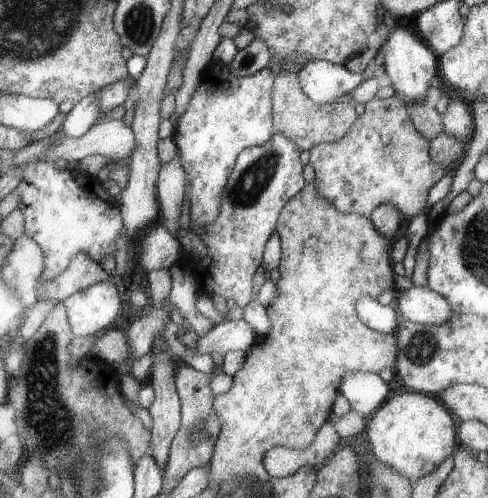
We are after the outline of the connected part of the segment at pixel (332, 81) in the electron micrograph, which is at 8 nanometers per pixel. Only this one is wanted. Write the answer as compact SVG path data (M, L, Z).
M323 60L303 64L297 76L303 92L319 106L333 104L339 96L349 96L361 84L361 74L351 74L343 66Z

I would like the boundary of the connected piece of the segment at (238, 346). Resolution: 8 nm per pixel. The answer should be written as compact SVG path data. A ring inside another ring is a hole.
M233 320L223 322L219 326L213 324L213 328L195 342L193 354L229 354L229 352L245 352L257 342L257 334L245 320Z

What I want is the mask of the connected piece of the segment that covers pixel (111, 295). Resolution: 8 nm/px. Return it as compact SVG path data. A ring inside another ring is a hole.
M101 282L85 292L73 294L63 304L67 308L73 338L97 336L97 332L109 326L119 314L119 296L109 282Z

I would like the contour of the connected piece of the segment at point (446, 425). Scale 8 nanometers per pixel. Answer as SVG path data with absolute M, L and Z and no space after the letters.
M401 392L385 400L365 426L365 442L373 456L409 482L431 474L455 448L455 424L445 406L419 392Z

